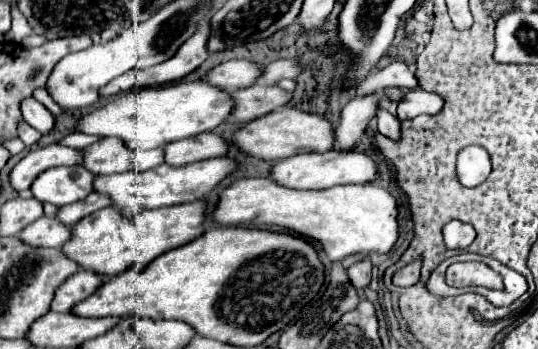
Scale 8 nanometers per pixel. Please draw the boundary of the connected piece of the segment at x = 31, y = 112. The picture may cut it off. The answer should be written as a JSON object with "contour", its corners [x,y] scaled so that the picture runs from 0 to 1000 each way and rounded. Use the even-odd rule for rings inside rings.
{"contour":[[[50,281],[39,298],[39,321],[43,321],[43,344],[61,361],[65,372],[72,372],[76,384],[91,384],[102,361],[102,332],[65,281]]]}

